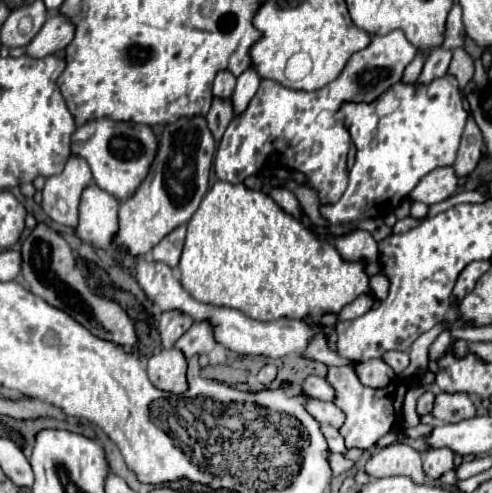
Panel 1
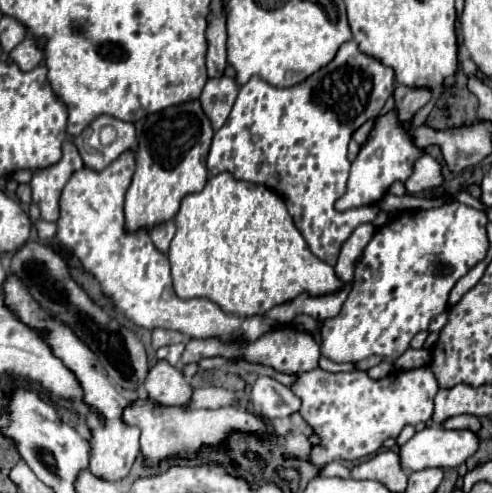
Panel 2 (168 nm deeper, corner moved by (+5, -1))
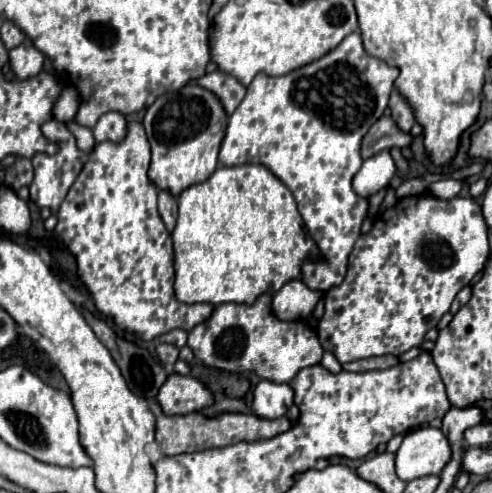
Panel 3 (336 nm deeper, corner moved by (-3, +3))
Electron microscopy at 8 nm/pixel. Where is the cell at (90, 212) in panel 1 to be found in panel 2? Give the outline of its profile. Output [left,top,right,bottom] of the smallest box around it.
[56,151,276,341]

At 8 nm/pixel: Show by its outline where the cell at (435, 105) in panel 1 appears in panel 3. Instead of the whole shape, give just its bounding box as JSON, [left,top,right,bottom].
[352,149,396,199]

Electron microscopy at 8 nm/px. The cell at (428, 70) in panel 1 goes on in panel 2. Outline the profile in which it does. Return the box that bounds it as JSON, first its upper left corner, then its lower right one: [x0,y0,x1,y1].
[394,85,430,121]

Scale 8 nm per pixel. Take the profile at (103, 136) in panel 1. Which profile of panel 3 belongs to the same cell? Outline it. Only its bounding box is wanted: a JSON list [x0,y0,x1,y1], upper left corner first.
[92,113,128,143]

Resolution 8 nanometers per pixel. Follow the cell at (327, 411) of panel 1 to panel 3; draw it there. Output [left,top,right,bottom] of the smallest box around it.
[252,379,294,419]

